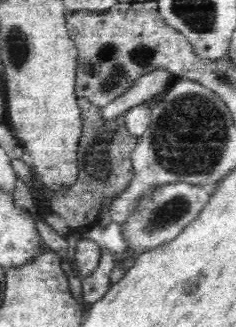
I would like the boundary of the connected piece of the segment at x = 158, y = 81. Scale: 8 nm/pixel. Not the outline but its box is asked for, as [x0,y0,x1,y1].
[99,70,168,120]

